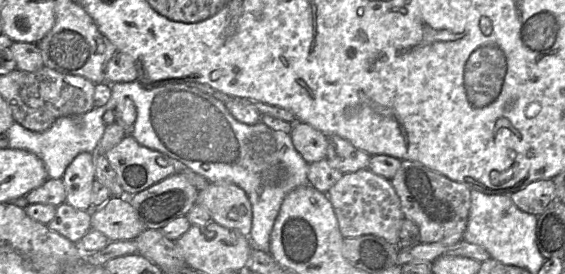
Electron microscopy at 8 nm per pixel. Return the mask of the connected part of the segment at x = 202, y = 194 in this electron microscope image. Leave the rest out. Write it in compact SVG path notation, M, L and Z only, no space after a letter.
M226 181L212 182L198 192L196 204L203 206L210 214L211 221L248 237L252 227L252 206L246 192L239 186Z

